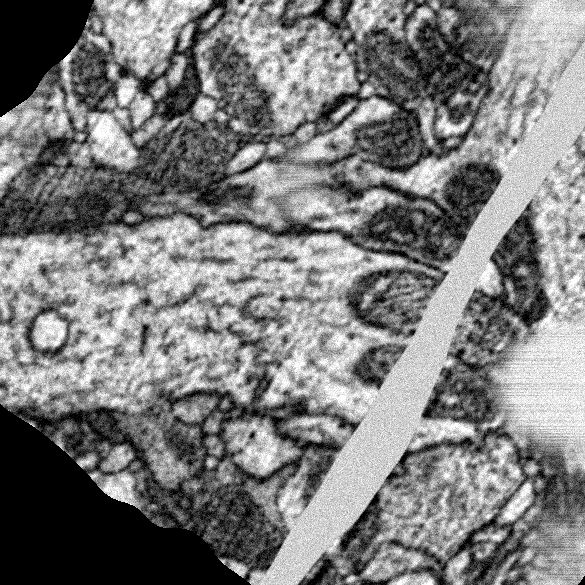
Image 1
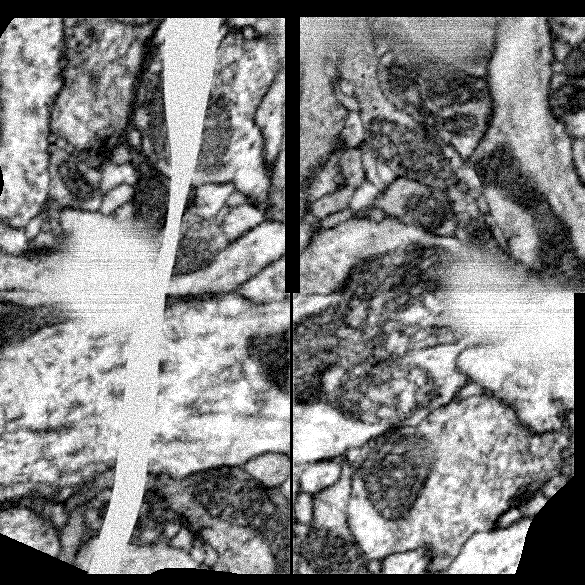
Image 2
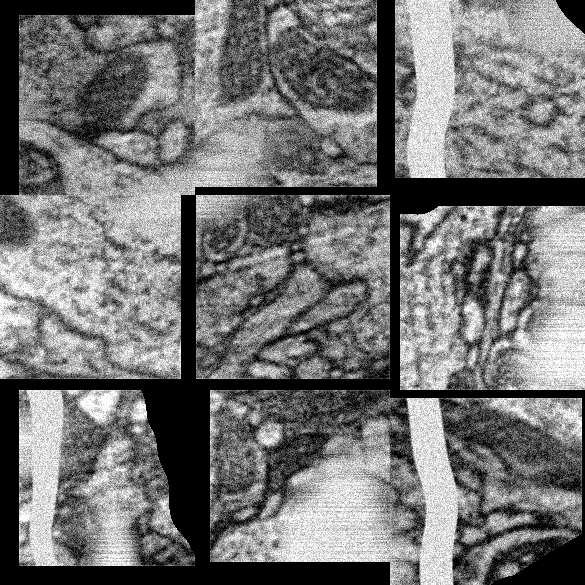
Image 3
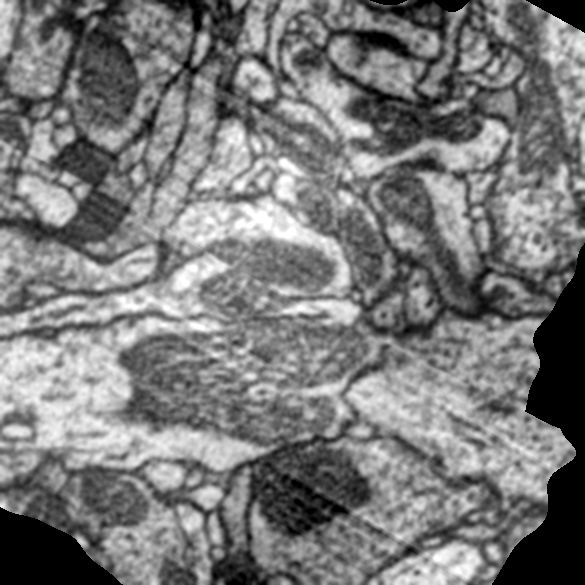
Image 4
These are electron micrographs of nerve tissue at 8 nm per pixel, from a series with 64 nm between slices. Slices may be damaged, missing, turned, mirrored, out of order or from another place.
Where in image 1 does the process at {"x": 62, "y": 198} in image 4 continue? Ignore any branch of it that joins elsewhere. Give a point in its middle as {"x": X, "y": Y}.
{"x": 110, "y": 145}

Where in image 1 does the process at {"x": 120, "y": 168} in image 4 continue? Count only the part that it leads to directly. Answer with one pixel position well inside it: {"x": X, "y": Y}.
{"x": 204, "y": 108}

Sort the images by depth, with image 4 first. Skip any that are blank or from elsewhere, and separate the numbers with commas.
4, 2, 3, 1

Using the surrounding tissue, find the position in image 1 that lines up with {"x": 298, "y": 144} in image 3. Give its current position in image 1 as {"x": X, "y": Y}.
{"x": 388, "y": 153}

